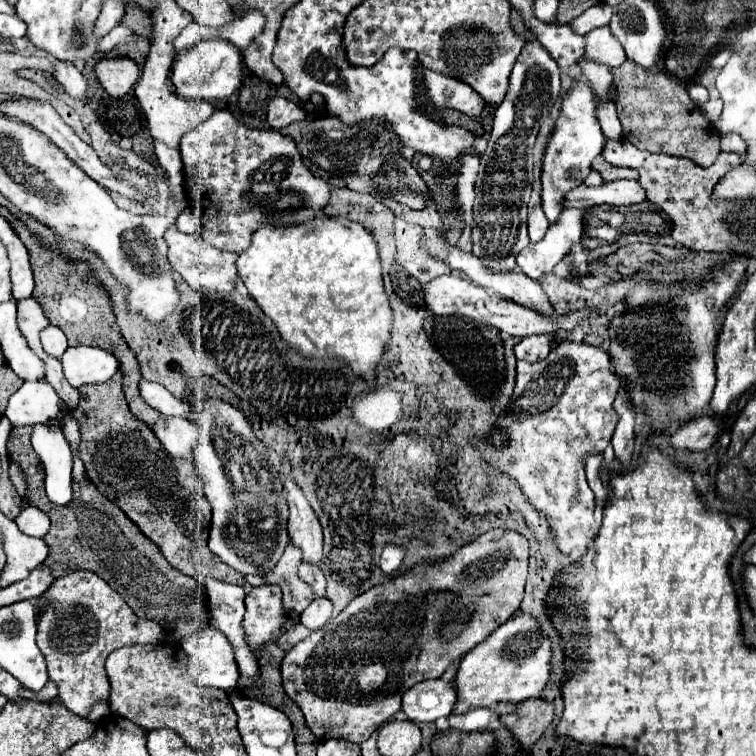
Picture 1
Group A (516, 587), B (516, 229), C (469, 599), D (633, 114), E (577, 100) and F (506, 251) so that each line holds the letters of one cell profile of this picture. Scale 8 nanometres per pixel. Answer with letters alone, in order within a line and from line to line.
A C
B F
D
E

